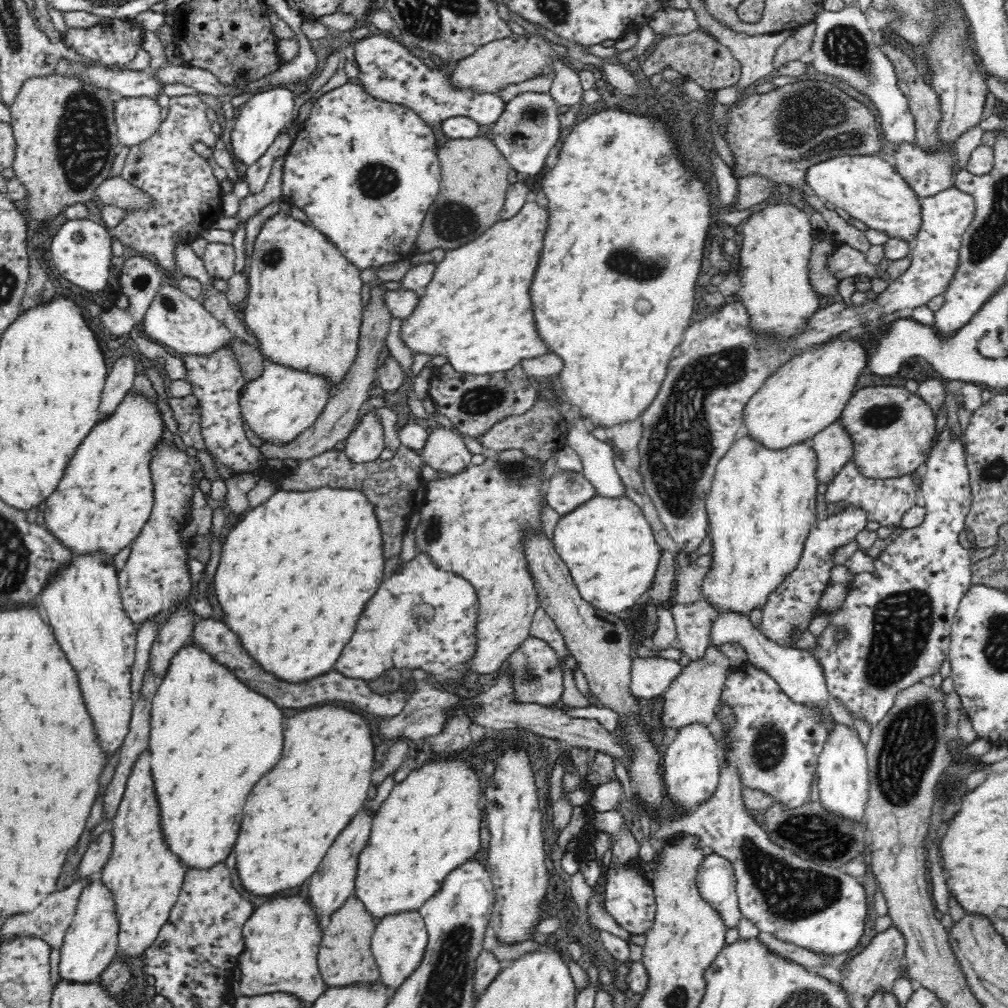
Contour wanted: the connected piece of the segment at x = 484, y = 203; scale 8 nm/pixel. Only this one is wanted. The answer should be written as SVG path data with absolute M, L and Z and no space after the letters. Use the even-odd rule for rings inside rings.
M484 136L471 139L446 139L436 149L442 166L440 194L426 210L424 222L413 242L413 252L426 254L432 250L456 250L476 240L492 224L496 224L506 200L508 174L512 168L500 150Z

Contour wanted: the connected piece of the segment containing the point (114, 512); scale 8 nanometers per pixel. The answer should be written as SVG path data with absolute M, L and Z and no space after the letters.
M133 386L125 392L116 408L78 444L72 458L68 459L60 482L46 498L44 508L46 528L68 545L72 552L106 551L115 556L139 536L150 518L154 504L151 465L152 460L157 458L157 450L166 445L164 424L158 402Z

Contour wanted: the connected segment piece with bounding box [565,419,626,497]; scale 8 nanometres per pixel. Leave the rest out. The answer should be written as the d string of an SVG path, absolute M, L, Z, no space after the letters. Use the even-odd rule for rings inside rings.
M583 419L568 422L567 428L567 446L582 457L583 474L594 485L597 494L604 497L626 495L626 487L612 462L615 454L610 444L594 438Z

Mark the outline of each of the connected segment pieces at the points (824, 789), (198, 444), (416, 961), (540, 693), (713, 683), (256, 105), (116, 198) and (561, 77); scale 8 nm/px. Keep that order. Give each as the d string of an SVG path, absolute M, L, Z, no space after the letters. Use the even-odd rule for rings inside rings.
M834 724L834 728L827 734L824 746L818 758L817 772L819 800L828 812L839 814L856 822L863 820L865 804L869 797L869 761L866 746L860 740L860 734L850 724Z
M194 393L180 398L168 397L168 404L173 411L178 424L178 433L185 446L208 452L202 436L202 407L198 397Z
M402 911L380 917L371 936L371 949L380 969L380 980L397 989L420 964L427 942L427 928L419 911Z
M529 636L510 654L508 660L508 678L512 680L512 702L551 706L556 705L563 696L562 668L552 647L544 640Z
M709 644L702 658L686 664L674 682L663 693L663 708L661 716L662 728L678 730L685 724L695 722L714 725L716 708L721 703L731 662L727 662L726 654L716 644Z
M281 86L265 91L256 91L237 110L234 117L233 128L230 132L232 143L232 161L234 165L239 162L247 166L254 164L264 156L266 149L274 143L274 139L293 124L294 119L294 93Z
M111 176L102 180L98 188L94 190L94 194L102 200L102 204L116 206L124 211L150 206L149 200L151 198L141 194L136 187L132 189L132 185L122 179L121 176Z
M554 60L551 69L554 70L555 76L549 93L556 99L556 103L567 107L580 103L584 88L580 84L578 73L561 60Z

